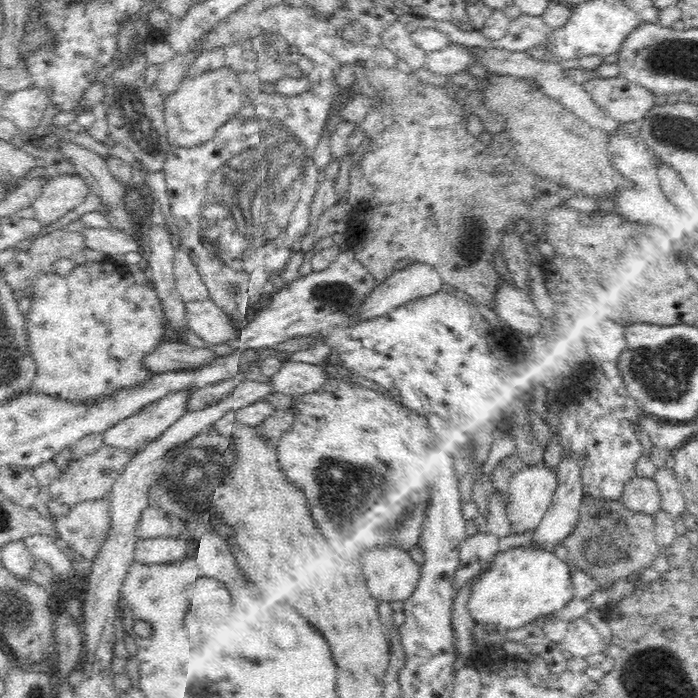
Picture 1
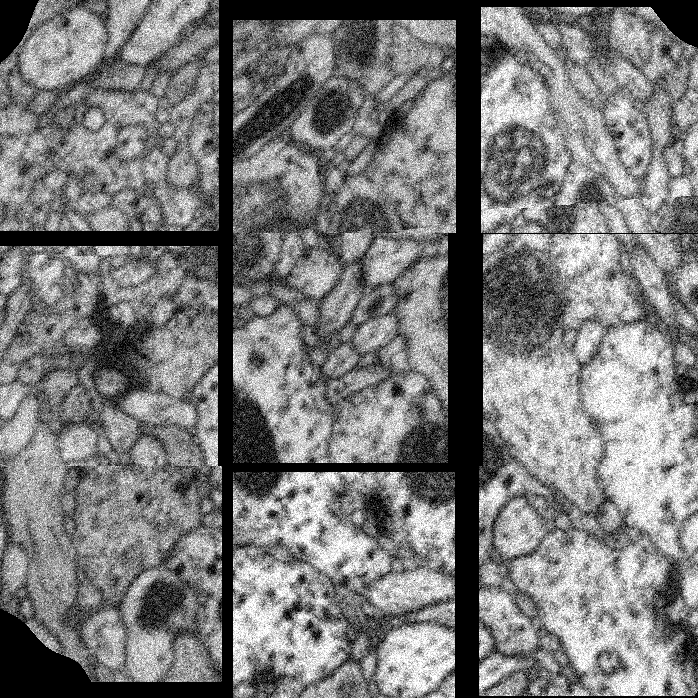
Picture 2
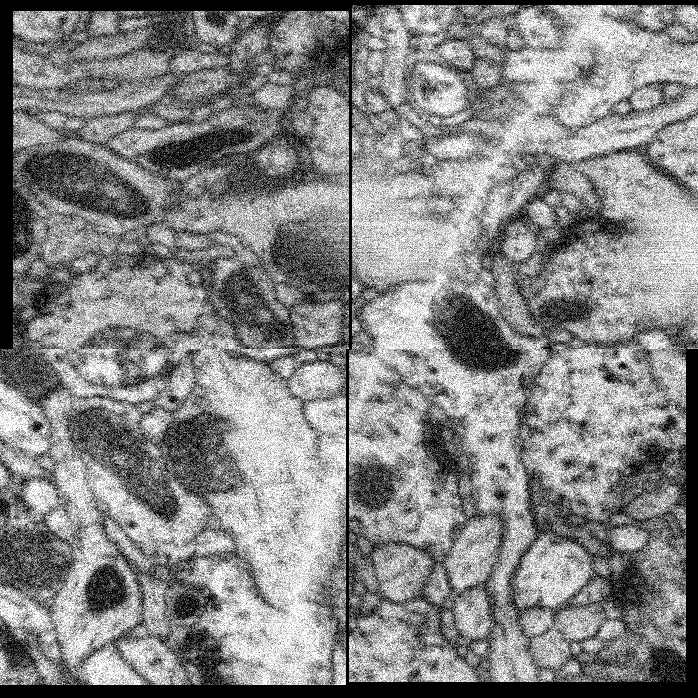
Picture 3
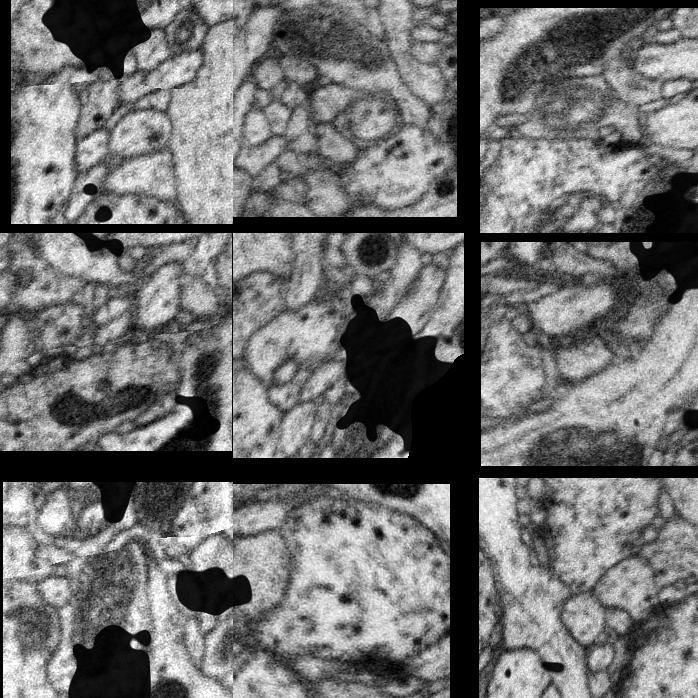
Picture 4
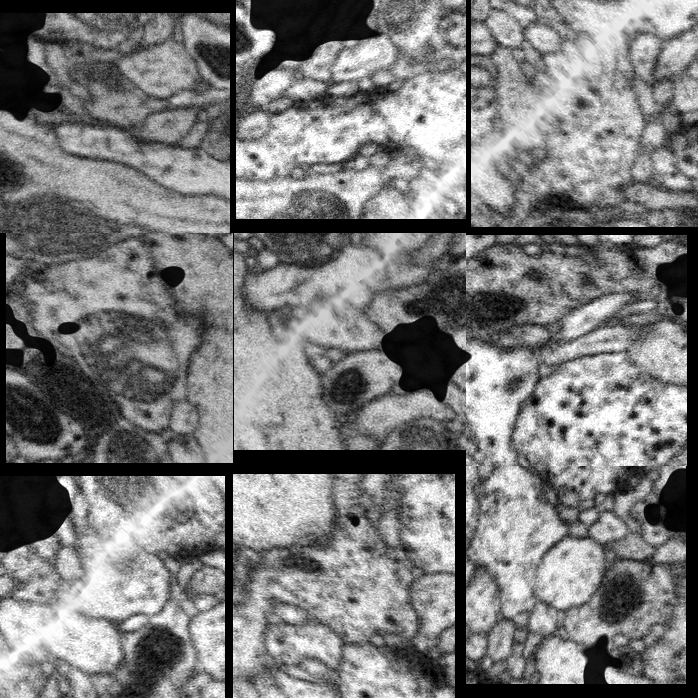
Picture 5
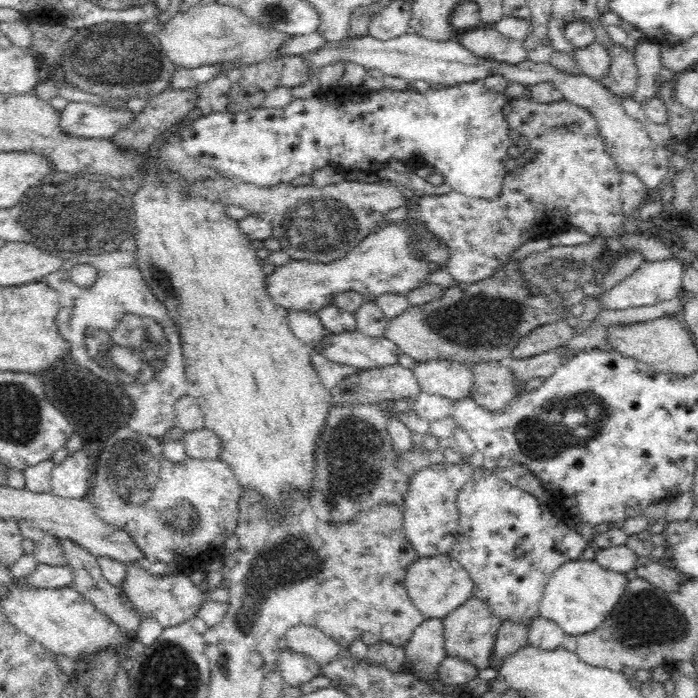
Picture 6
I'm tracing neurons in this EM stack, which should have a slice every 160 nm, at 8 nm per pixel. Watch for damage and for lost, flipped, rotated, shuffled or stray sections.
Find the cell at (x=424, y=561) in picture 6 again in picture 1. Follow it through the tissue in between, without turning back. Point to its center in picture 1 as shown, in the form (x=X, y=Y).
(x=393, y=575)

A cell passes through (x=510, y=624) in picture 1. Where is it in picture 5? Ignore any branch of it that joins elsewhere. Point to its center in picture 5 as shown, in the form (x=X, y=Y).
(x=570, y=573)

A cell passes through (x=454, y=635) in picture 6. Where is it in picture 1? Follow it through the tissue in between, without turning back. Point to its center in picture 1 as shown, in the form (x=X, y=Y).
(x=530, y=493)

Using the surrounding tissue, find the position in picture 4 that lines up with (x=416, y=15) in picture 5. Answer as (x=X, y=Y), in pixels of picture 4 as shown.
(x=353, y=68)

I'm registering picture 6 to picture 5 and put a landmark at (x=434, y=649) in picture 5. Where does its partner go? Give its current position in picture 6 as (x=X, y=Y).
(x=419, y=641)

